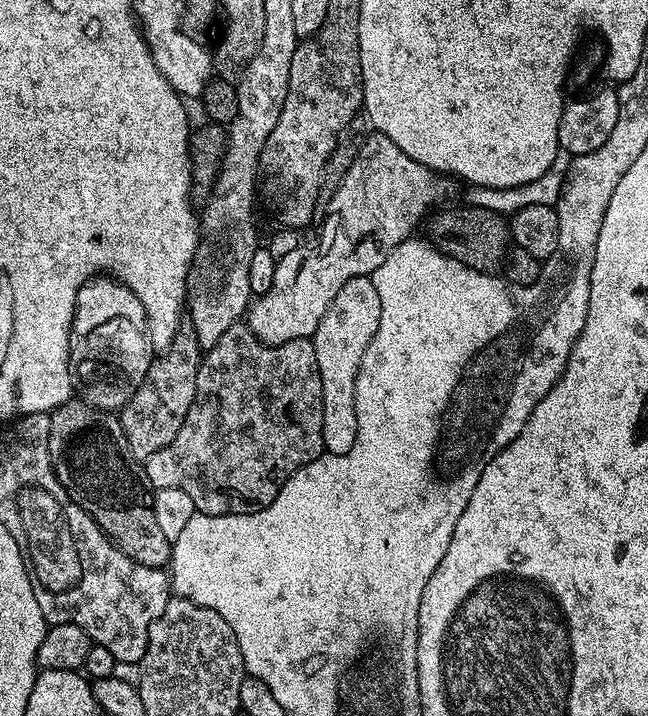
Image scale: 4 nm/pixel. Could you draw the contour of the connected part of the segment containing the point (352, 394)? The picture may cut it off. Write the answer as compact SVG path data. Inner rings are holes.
M350 278L350 282L338 290L334 302L330 302L330 310L322 314L318 330L314 330L310 337L314 358L318 358L318 374L322 378L322 438L325 453L334 456L346 454L358 438L356 379L362 366L362 354L366 354L366 346L370 346L378 330L381 314L378 290L374 290L371 278Z

